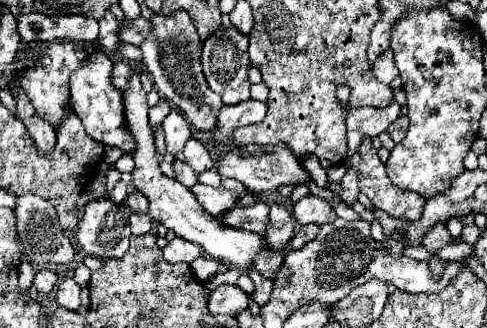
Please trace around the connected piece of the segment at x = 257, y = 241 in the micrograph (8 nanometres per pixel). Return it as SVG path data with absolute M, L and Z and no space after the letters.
M134 71L130 75L130 85L122 91L122 99L124 99L124 105L126 105L126 125L130 125L130 133L134 133L134 141L136 141L134 153L128 153L136 161L136 167L132 171L132 183L136 185L136 189L140 193L144 193L148 197L150 217L154 221L162 223L166 229L172 229L178 237L200 245L212 259L232 263L240 271L246 271L250 267L250 263L254 261L258 271L264 277L276 277L276 273L282 265L282 255L280 253L268 251L262 245L262 239L256 233L248 233L248 231L240 231L240 229L222 225L216 217L212 217L210 213L206 213L200 207L200 203L196 201L196 197L192 195L190 189L186 189L184 185L178 185L178 181L162 175L162 171L158 169L158 153L156 153L156 147L154 147L154 135L152 135L150 123L148 123L146 91L142 89L138 71Z

